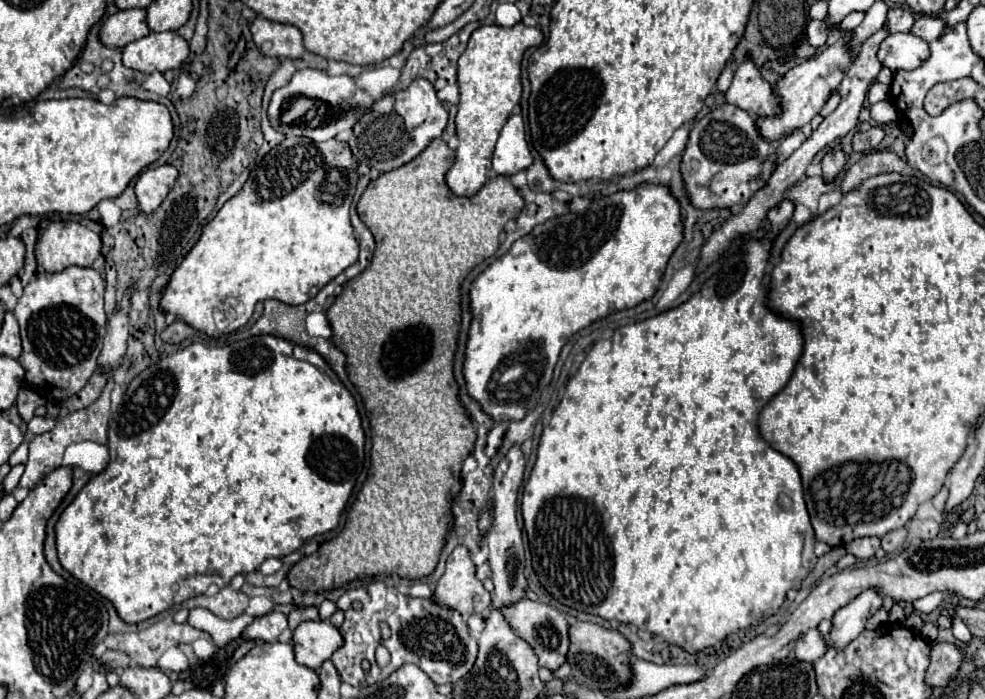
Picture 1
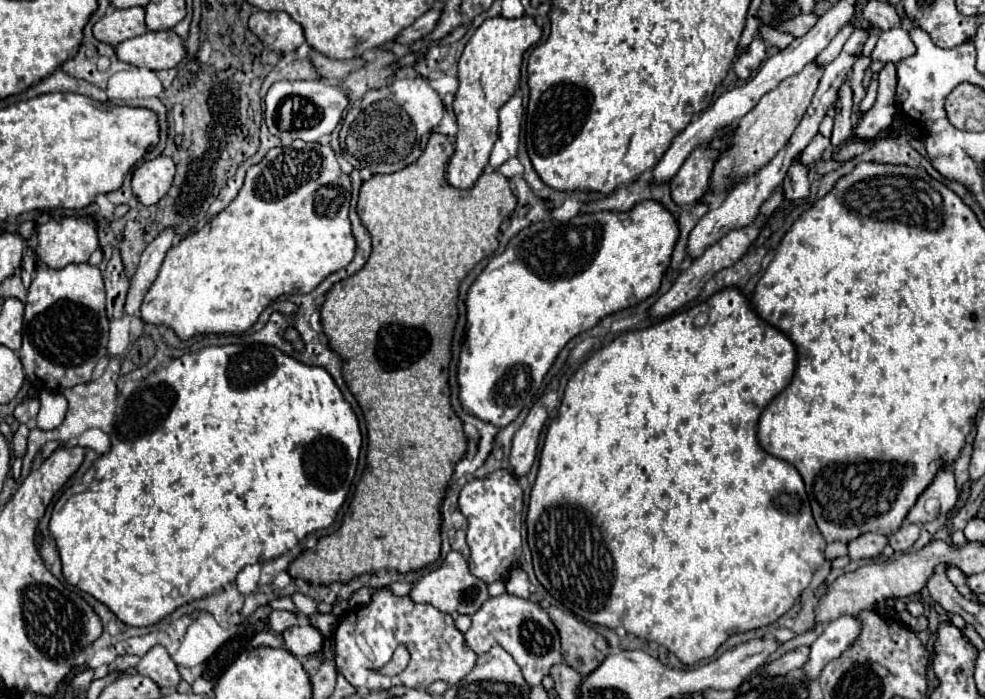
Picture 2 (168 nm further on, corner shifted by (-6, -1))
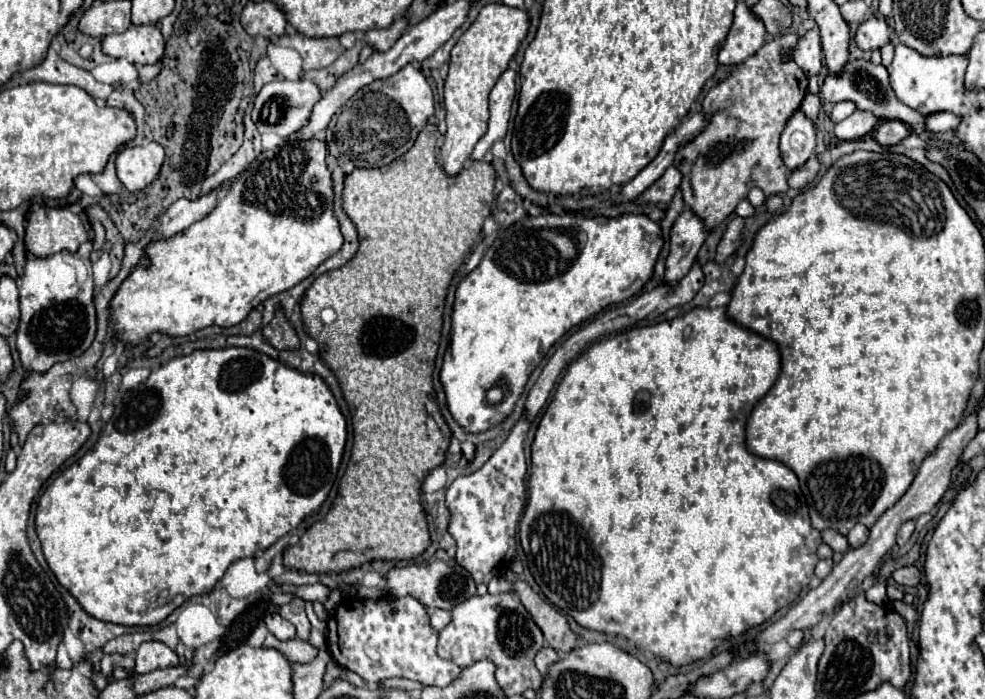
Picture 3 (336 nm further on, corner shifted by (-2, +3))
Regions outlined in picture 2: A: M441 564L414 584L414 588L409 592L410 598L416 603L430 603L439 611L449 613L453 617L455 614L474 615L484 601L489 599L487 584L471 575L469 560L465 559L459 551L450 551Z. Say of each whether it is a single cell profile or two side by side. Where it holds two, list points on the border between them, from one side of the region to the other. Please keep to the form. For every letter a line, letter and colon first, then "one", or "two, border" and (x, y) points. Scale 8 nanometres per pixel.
A: one

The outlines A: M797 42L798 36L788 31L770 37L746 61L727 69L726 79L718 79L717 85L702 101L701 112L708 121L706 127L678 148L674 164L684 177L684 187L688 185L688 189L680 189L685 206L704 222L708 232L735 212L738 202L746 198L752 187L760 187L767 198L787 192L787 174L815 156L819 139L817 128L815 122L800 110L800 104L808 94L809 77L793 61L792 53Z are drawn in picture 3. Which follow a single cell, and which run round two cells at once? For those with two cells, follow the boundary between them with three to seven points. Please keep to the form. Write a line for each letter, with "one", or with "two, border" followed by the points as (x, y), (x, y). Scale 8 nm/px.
A: two, border (799, 108), (787, 119), (778, 141), (781, 159), (790, 170)

